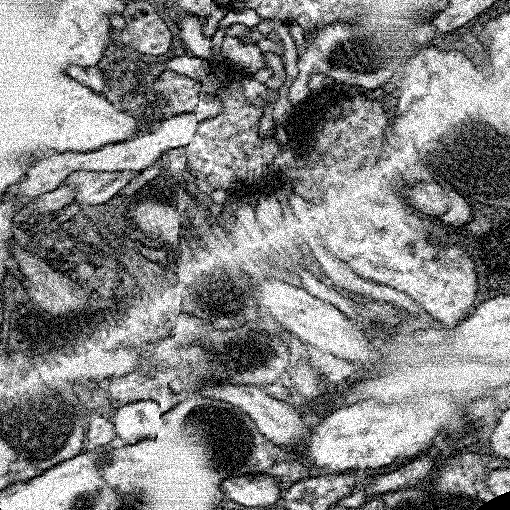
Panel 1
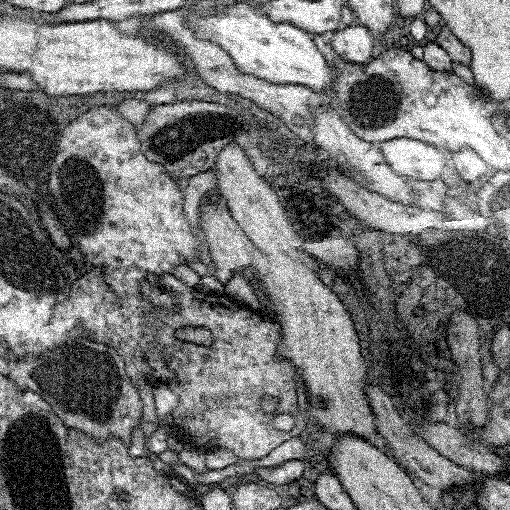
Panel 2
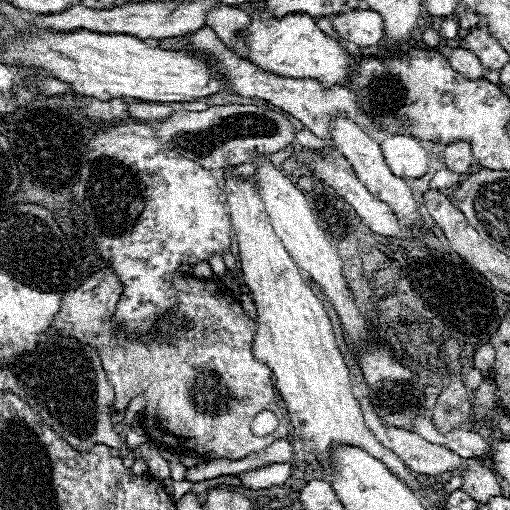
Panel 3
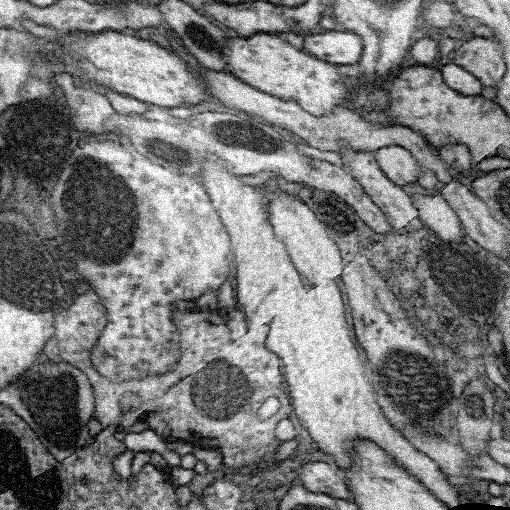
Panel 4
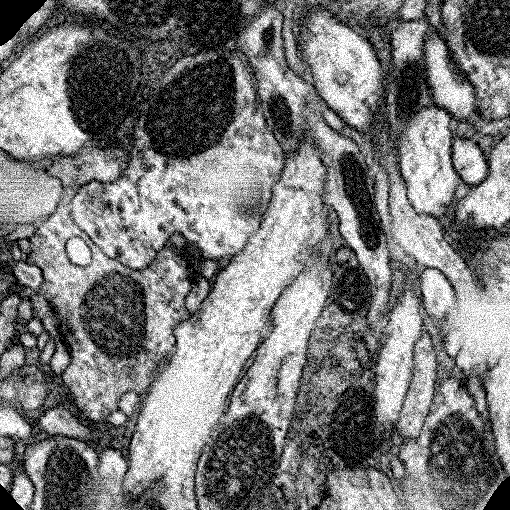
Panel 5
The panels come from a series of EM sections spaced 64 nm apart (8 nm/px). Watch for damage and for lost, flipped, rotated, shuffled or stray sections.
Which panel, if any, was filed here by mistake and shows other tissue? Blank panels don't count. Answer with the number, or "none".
none

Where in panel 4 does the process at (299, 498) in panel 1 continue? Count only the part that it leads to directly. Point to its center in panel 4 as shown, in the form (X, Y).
(246, 19)

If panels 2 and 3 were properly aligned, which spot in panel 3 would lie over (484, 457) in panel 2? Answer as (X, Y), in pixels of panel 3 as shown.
(458, 438)

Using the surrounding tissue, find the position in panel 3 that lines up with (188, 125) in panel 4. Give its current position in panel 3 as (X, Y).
(209, 118)

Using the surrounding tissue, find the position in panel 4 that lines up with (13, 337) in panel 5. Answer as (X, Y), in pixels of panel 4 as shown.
(169, 489)

